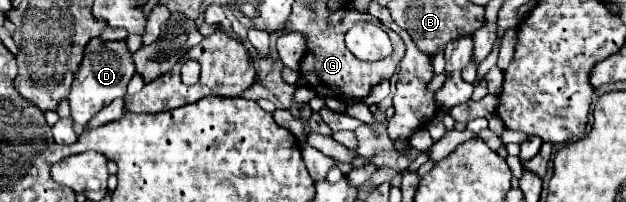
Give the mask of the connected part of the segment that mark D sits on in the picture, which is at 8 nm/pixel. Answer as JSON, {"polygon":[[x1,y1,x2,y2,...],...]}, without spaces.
{"polygon":[[92,39,86,45,84,51,84,61,78,69,78,73,74,75,74,85,70,91,70,109,72,109,72,121,74,121,74,131,76,135,80,135,88,121,106,105,110,105,116,97,126,95,126,87,134,75,134,63,130,61,130,51,126,49,124,41,100,41,100,39]]}

